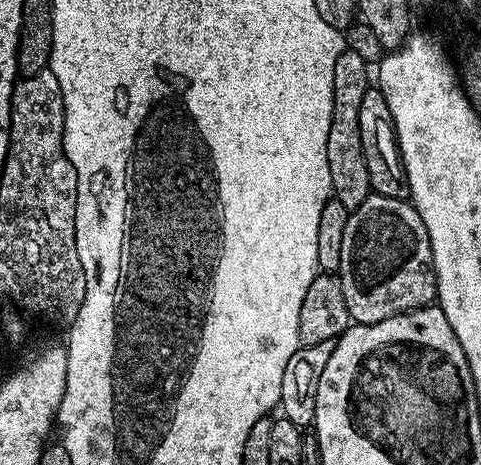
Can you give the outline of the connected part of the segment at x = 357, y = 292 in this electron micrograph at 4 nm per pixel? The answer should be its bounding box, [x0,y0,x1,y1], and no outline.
[336,192,438,326]

